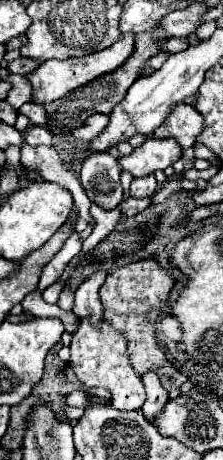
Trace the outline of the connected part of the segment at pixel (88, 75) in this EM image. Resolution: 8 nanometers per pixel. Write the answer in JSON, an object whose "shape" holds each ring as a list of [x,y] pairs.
{"shape":[[[127,33],[127,35],[121,35],[115,45],[111,45],[111,47],[107,47],[103,51],[97,51],[97,53],[91,53],[91,55],[85,55],[85,57],[71,57],[71,59],[65,59],[65,61],[51,59],[51,61],[41,63],[35,71],[31,71],[29,75],[25,75],[27,81],[31,83],[31,89],[33,89],[31,103],[47,105],[47,103],[51,103],[55,99],[61,99],[63,95],[67,95],[69,91],[77,89],[79,85],[85,85],[85,83],[93,81],[99,75],[115,71],[131,55],[131,51],[133,51],[133,39],[135,39],[135,35]]]}

